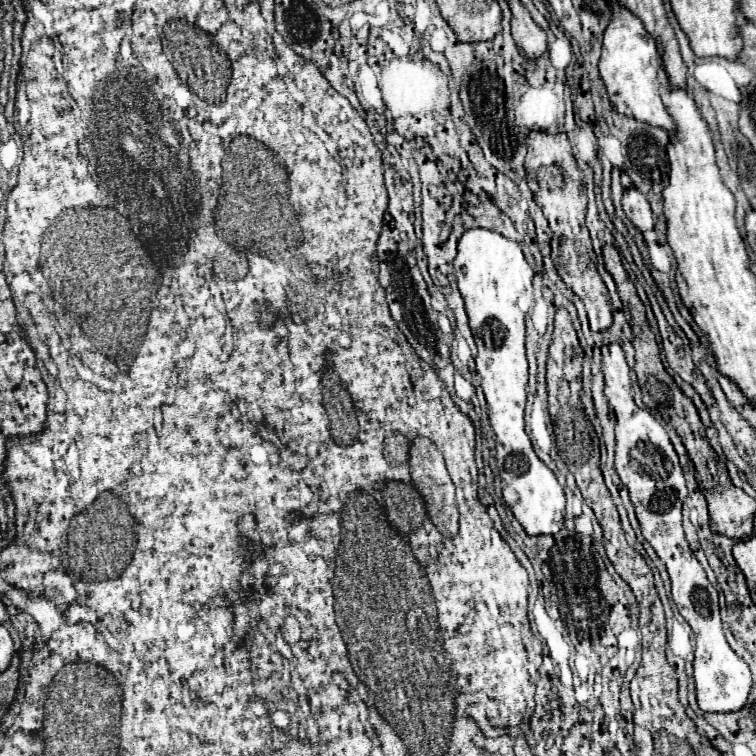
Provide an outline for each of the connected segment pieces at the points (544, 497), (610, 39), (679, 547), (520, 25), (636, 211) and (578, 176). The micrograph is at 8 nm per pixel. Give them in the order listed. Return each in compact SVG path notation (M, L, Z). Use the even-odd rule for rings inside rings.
M472 228L466 230L464 236L458 240L458 256L454 260L456 278L460 294L466 302L466 314L470 320L470 328L478 346L476 354L476 370L480 376L480 386L484 390L488 402L488 416L490 426L496 434L498 446L498 472L502 478L502 496L506 506L512 510L516 520L522 524L528 536L542 536L542 534L556 534L564 528L564 488L556 480L554 472L534 454L528 434L524 432L524 406L528 396L528 360L526 360L526 326L524 316L526 310L520 304L520 296L524 296L526 288L532 286L534 270L526 262L522 248L518 242L512 242L498 232L486 228Z
M612 6L612 12L614 12L614 18L604 32L602 56L598 64L602 82L608 90L612 106L616 108L616 112L624 116L632 116L648 126L664 128L666 132L674 134L676 124L672 122L660 98L660 82L658 82L660 62L658 62L654 38L646 32L642 22L636 16L632 16L630 10L622 6Z
M620 344L602 346L602 372L604 394L608 406L616 416L616 472L622 484L630 492L636 518L642 528L642 536L656 550L672 580L672 600L676 602L682 618L690 624L696 636L694 658L694 682L698 706L702 712L738 712L750 694L752 678L748 664L734 654L728 646L718 608L718 592L708 582L702 564L696 560L682 530L682 504L688 496L682 468L674 446L660 426L660 422L646 410L640 410L632 398L630 368Z
M510 6L512 10L512 38L516 40L518 50L534 60L546 52L546 34L532 20L530 12L524 6Z
M626 188L622 196L622 208L630 222L640 228L640 230L652 230L656 224L656 218L650 210L648 200L636 190L636 188Z
M530 132L526 138L526 172L528 184L534 192L534 200L542 206L544 216L550 222L554 234L560 236L560 262L558 274L564 284L584 302L592 330L606 330L612 324L612 302L602 278L596 272L596 254L590 244L590 234L584 224L586 216L586 192L582 186L582 172L572 156L572 146L566 134L550 136L546 132Z

